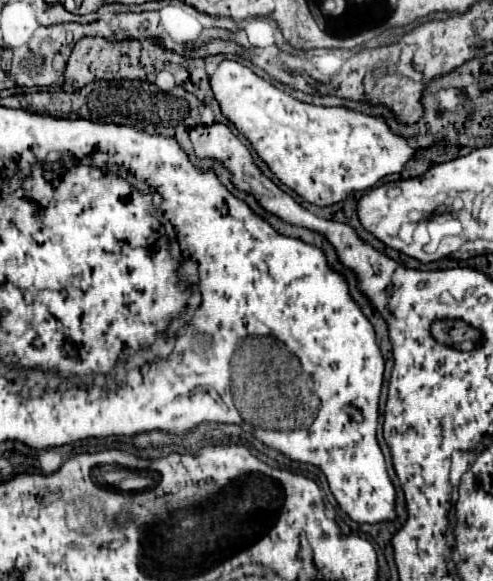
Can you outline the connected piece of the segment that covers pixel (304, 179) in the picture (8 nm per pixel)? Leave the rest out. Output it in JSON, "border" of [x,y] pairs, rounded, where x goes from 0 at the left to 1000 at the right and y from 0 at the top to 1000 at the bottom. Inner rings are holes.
{"border":[[[456,103],[440,114],[440,120],[428,127],[428,151],[448,182],[448,196],[513,248],[517,262],[562,303],[562,310],[639,355],[671,355],[720,327],[736,330],[757,324],[777,303],[813,296],[822,279],[842,265],[842,251],[834,251],[822,238],[801,234],[777,203],[736,200],[732,193],[704,186],[615,179],[473,103]]]}

